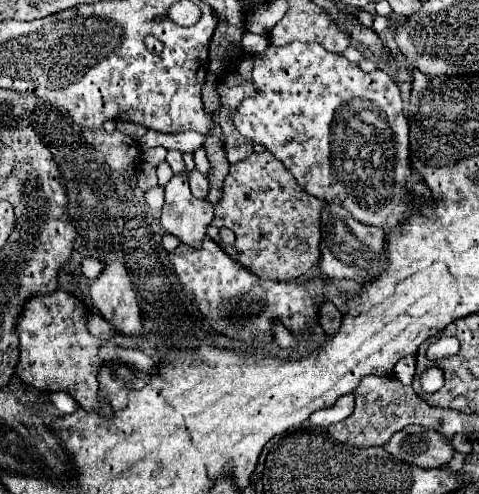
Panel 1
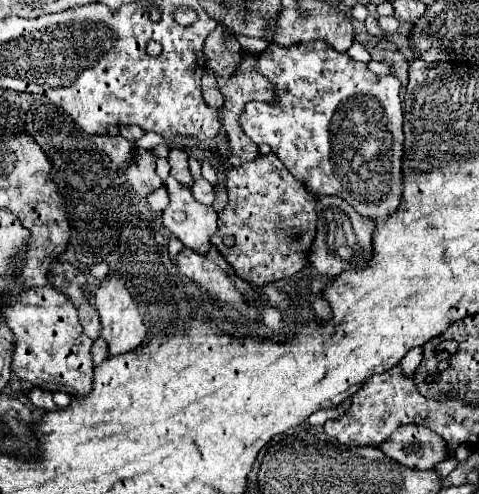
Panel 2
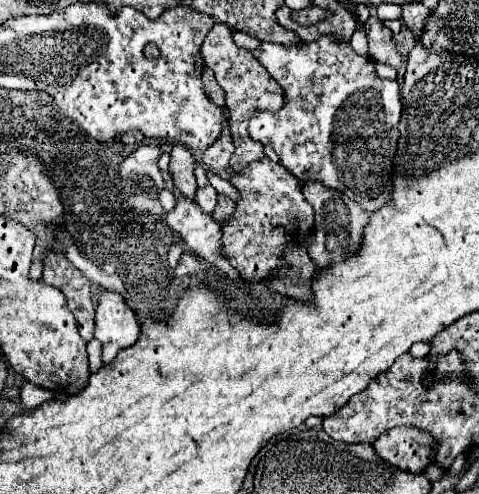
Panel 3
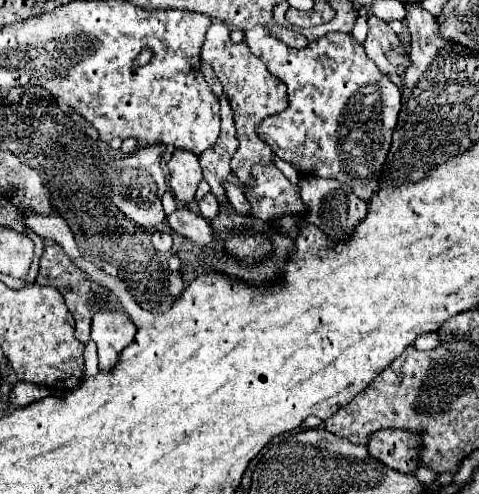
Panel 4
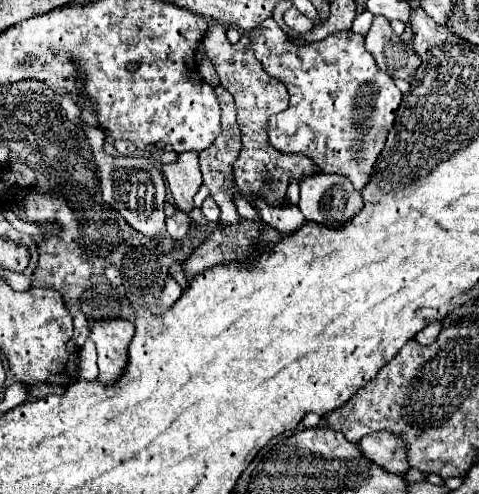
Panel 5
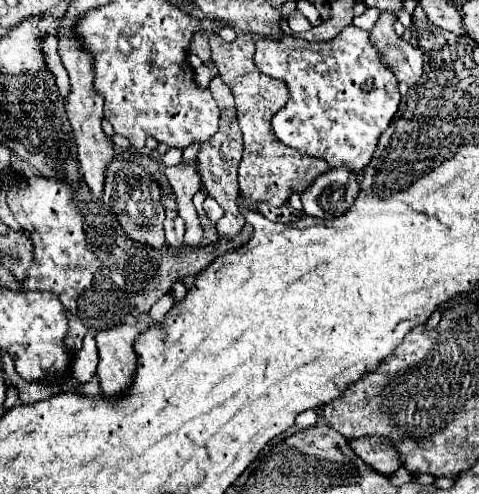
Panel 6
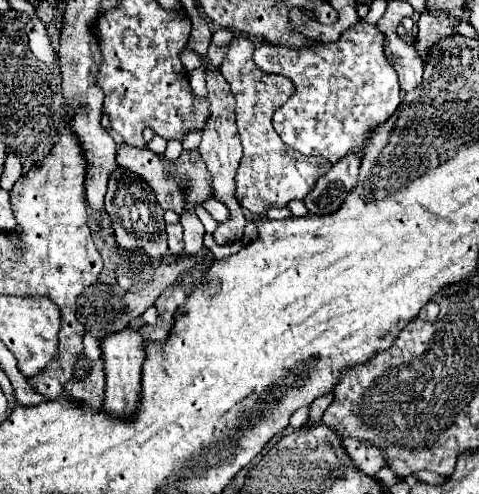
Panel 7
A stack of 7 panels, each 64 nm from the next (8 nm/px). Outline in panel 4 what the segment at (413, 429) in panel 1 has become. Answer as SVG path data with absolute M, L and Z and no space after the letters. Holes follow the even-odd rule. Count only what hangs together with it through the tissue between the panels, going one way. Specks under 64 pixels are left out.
M380 430L368 440L368 452L388 468L398 472L414 472L418 468L416 456L420 448L420 436L406 430Z

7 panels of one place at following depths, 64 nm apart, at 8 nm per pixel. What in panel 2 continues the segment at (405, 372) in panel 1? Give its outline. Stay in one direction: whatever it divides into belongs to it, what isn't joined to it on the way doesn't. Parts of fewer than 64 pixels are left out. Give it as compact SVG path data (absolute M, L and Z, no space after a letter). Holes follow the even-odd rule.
M410 348L408 350L408 354L402 358L404 360L402 368L406 370L406 374L410 374L410 372L414 372L414 368L418 368L418 364L422 362L422 354L424 354L422 348Z

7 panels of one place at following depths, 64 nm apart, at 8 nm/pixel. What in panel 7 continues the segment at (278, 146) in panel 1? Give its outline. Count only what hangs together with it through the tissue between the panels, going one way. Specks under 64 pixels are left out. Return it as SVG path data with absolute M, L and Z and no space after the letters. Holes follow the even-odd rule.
M358 22L346 32L342 32L336 42L318 44L316 48L294 50L284 46L260 44L254 52L254 62L264 72L288 76L294 82L296 86L294 96L290 96L290 100L274 112L274 130L278 132L284 144L288 144L290 148L294 148L304 156L310 156L310 154L322 156L334 164L350 150L362 154L366 132L372 130L376 124L388 120L388 116L392 116L400 104L398 76L396 76L396 70L392 68L392 62L386 58L384 36L380 36L380 30L376 28L376 24Z

